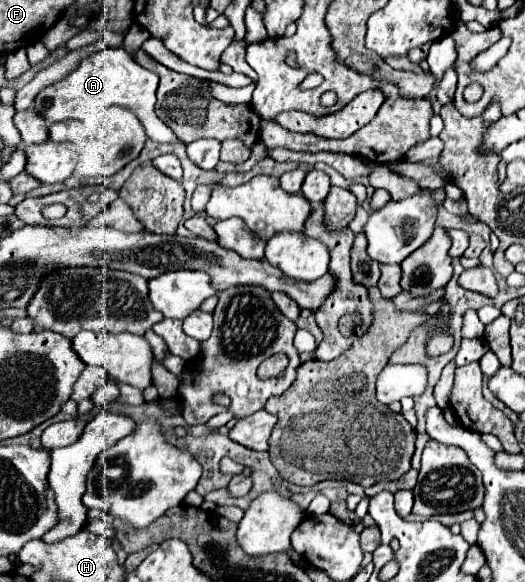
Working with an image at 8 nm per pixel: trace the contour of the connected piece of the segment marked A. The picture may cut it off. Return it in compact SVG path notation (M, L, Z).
M104 48L88 58L84 58L76 70L66 74L62 80L54 82L46 90L40 90L40 94L34 98L32 108L46 120L46 124L56 124L62 120L82 118L92 108L106 108L112 104L124 106L136 114L136 118L142 122L146 136L154 142L166 142L176 144L180 142L178 136L172 132L170 126L166 126L156 116L156 90L158 90L158 76L146 68L142 68L124 48Z

